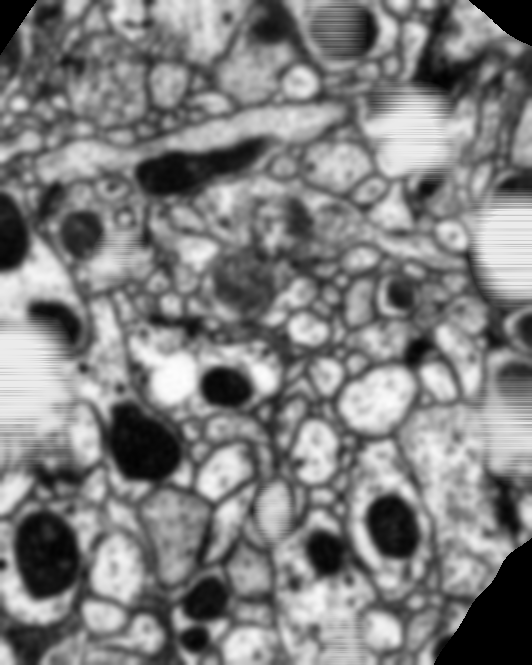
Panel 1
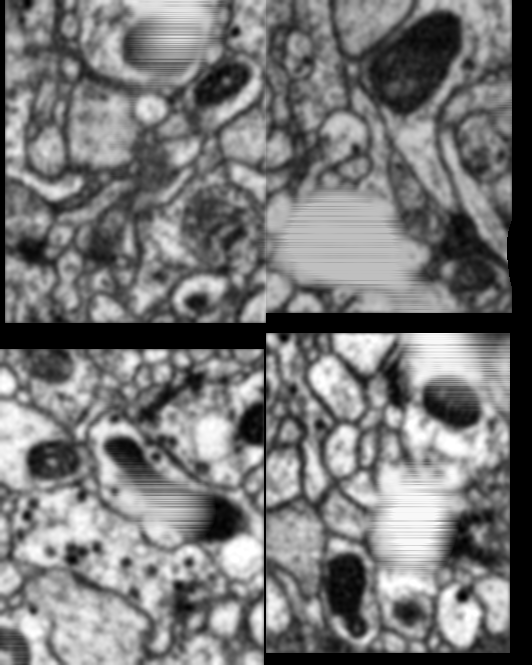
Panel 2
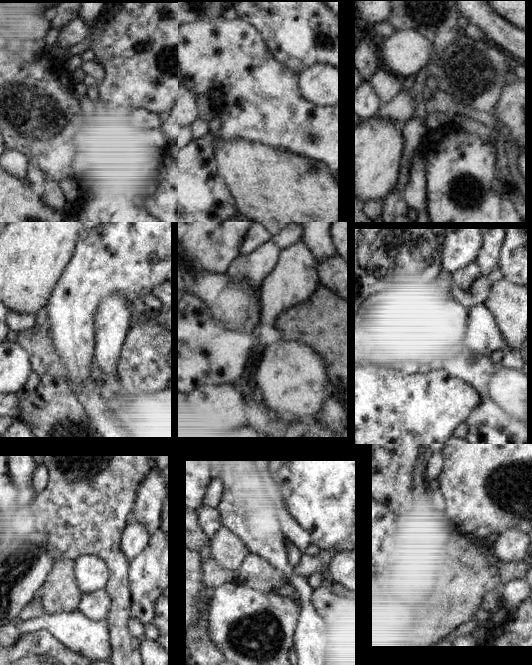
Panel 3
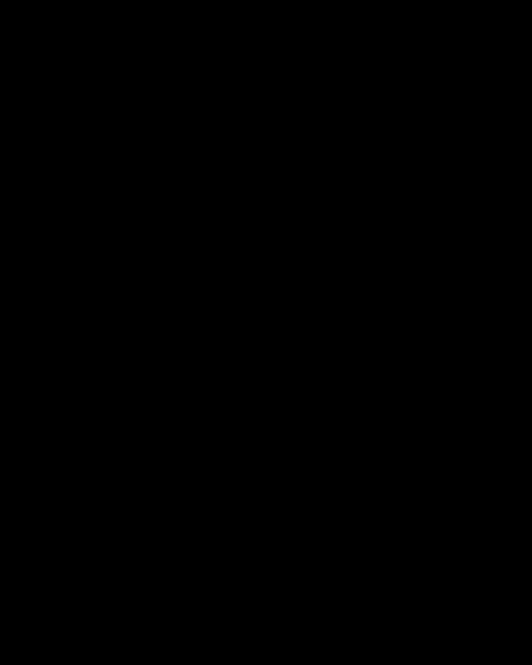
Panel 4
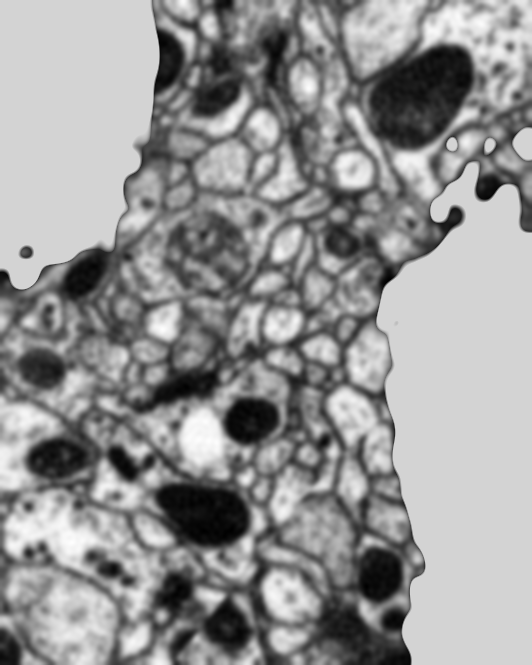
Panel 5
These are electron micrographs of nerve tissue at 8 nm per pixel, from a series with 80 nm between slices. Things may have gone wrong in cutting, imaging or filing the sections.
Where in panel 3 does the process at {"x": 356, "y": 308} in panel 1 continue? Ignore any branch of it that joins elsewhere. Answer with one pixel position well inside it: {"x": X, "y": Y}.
{"x": 515, "y": 306}

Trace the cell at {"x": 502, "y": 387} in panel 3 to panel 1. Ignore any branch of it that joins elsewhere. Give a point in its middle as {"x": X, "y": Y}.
{"x": 315, "y": 457}

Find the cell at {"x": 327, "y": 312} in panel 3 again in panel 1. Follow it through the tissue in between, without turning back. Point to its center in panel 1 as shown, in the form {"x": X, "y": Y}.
{"x": 177, "y": 521}

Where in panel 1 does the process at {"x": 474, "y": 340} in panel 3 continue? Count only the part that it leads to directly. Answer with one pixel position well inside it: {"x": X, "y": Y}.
{"x": 328, "y": 375}

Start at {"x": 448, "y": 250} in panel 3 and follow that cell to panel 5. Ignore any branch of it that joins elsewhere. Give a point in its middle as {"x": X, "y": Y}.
{"x": 287, "y": 244}

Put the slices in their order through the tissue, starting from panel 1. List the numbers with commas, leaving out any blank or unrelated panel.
1, 5, 2, 3

